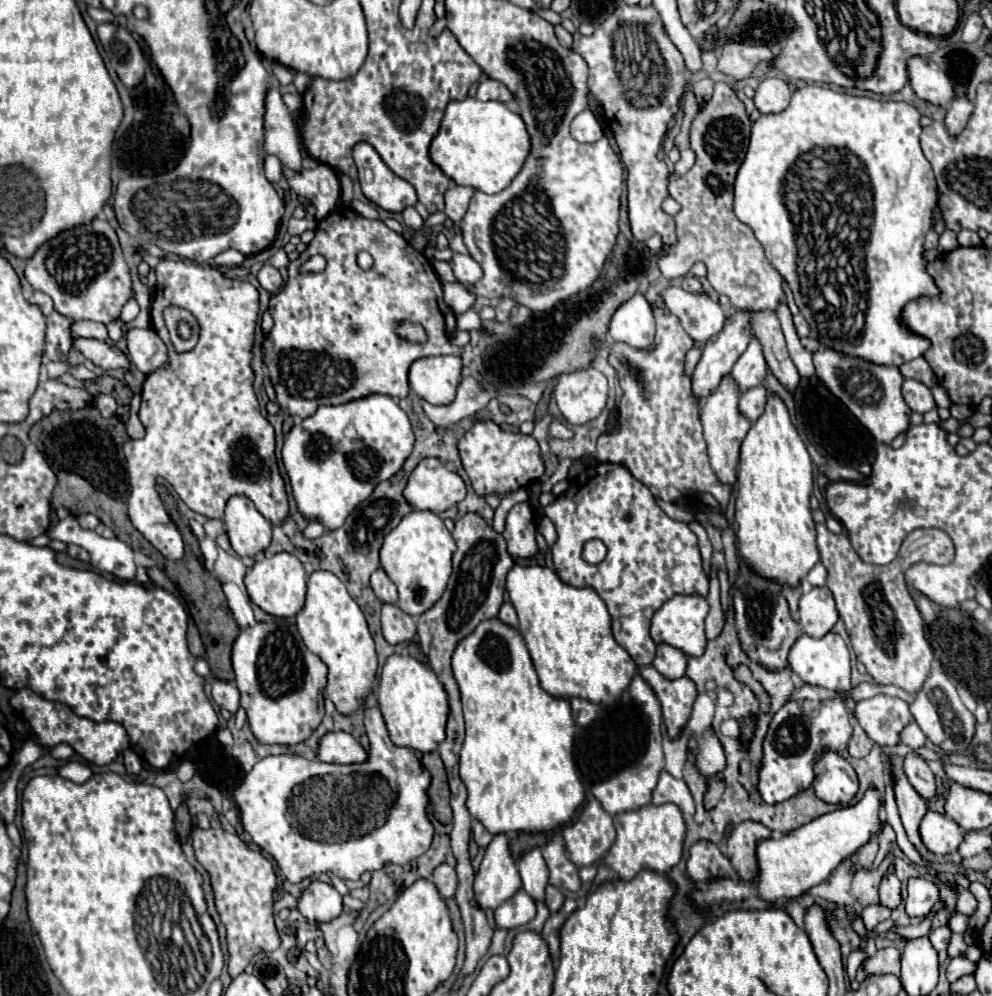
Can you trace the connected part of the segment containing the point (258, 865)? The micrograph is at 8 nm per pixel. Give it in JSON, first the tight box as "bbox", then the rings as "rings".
{"bbox":[193,828,279,976],"rings":[[[223,828],[215,830],[195,830],[193,848],[197,860],[211,874],[213,890],[221,920],[227,926],[227,942],[229,942],[229,976],[239,976],[253,954],[265,950],[271,952],[279,946],[279,934],[273,918],[273,892],[277,886],[277,876],[271,860],[267,860],[261,852],[247,848],[237,834],[229,834]]]}

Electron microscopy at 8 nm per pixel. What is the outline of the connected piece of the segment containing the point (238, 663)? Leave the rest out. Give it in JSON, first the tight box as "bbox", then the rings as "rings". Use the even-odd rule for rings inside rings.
{"bbox":[231,618,327,744],"rings":[[[281,618],[257,622],[253,628],[241,630],[231,656],[235,684],[241,692],[241,706],[247,712],[247,722],[257,742],[299,744],[307,740],[323,720],[323,714],[319,712],[319,698],[327,684],[327,666],[307,650],[299,632]]]}

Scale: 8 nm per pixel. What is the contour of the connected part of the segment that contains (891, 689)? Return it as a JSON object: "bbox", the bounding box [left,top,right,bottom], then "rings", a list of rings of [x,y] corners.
{"bbox":[851,682,915,704],"rings":[[[863,682],[863,684],[859,684],[857,688],[853,688],[851,694],[853,694],[855,700],[871,698],[871,696],[875,696],[875,694],[897,696],[897,698],[909,702],[909,704],[911,704],[911,700],[915,700],[915,694],[911,694],[911,692],[907,692],[907,690],[901,690],[901,688],[897,688],[897,686],[879,686],[879,684],[869,684],[869,682]]]}

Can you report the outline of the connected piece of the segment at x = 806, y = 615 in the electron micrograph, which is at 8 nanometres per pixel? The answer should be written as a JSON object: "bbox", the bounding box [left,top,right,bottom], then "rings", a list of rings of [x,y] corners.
{"bbox":[799,588,839,638],"rings":[[[821,588],[807,590],[799,600],[799,622],[803,632],[811,638],[823,638],[837,622],[839,614],[831,592]]]}

